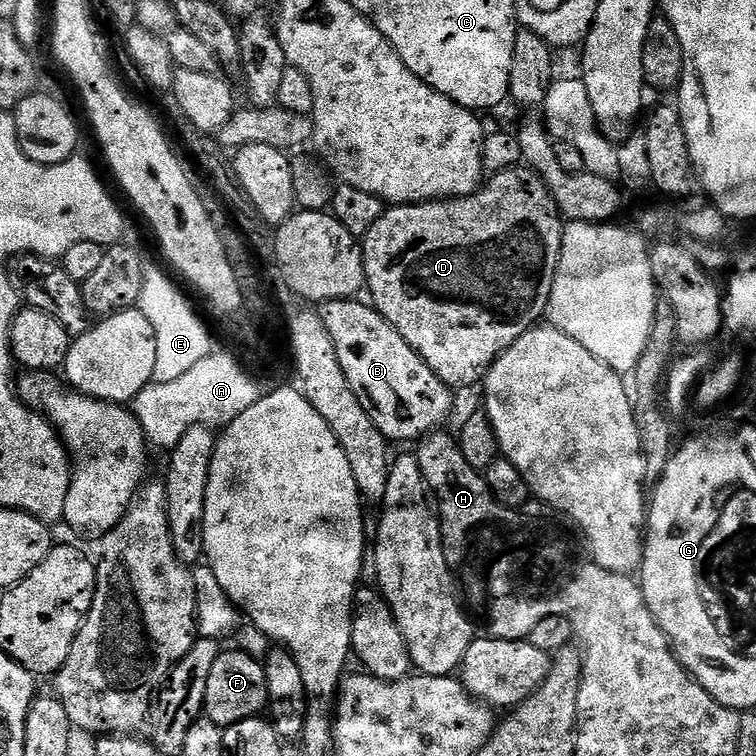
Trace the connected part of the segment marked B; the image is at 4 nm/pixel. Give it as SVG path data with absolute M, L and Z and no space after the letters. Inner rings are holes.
M359 299L329 300L327 304L319 305L320 320L326 326L330 338L334 342L334 350L338 354L338 362L346 374L346 382L350 382L350 390L364 404L366 414L378 426L378 430L390 442L396 440L419 441L428 433L435 432L448 420L452 412L453 389L441 382L430 370L430 366L413 348L408 345L406 338L386 322L371 303L359 304Z

